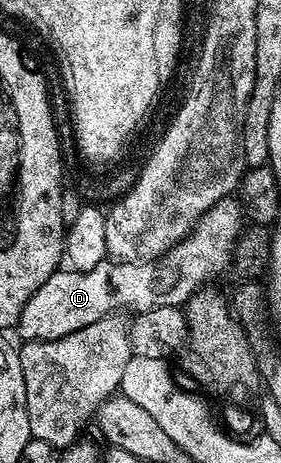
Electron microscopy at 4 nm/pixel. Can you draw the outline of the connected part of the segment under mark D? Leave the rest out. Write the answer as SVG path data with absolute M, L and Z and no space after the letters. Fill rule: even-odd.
M230 195L217 201L208 212L202 214L190 233L172 248L174 259L167 257L162 260L167 262L154 265L154 262L104 260L96 268L85 272L73 268L59 268L52 276L48 276L48 280L44 280L44 284L40 284L40 288L36 288L36 292L32 292L28 304L24 304L24 312L18 321L16 333L19 334L19 339L27 342L51 342L72 332L80 332L80 328L88 328L88 324L96 324L96 320L113 315L121 306L127 306L136 314L151 311L152 308L184 306L199 288L205 287L213 281L212 278L231 267L236 240L242 234L245 224L241 201L235 195Z

